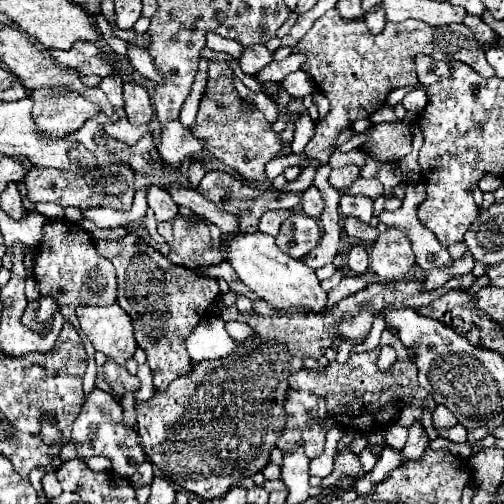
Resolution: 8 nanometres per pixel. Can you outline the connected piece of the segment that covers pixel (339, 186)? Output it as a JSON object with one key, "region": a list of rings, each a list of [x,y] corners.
{"region":[[[344,166],[340,170],[332,170],[330,174],[330,186],[336,188],[340,192],[340,196],[344,194],[344,190],[348,190],[348,186],[360,178],[360,168],[358,166]]]}

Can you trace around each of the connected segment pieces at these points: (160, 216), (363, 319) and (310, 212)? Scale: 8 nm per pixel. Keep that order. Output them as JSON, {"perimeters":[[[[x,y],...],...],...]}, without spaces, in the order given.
{"perimeters":[[[[150,186],[148,190],[148,206],[156,214],[156,222],[166,222],[172,220],[178,214],[178,206],[174,200],[168,196],[168,192],[160,190],[158,186]]],[[[368,310],[360,312],[360,316],[352,316],[350,320],[342,320],[340,324],[340,334],[350,338],[350,340],[358,340],[358,338],[364,338],[368,332],[370,332],[370,326],[372,326],[372,320],[376,318],[378,314],[372,314]]],[[[310,186],[304,192],[304,196],[302,196],[302,210],[304,210],[304,214],[316,220],[316,218],[320,218],[322,208],[324,208],[324,202],[322,202],[322,196],[320,196],[318,188],[316,186]]]]}

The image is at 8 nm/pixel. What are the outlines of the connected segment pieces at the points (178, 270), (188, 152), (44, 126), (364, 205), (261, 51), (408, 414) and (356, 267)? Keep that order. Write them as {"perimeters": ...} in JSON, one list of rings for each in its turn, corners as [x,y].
{"perimeters":[[[[126,234],[120,240],[98,240],[96,250],[108,258],[118,276],[118,304],[134,324],[134,338],[138,348],[146,352],[146,364],[152,370],[154,390],[164,392],[176,376],[192,372],[194,362],[186,350],[186,338],[212,312],[214,302],[220,298],[216,278],[202,276],[198,270],[172,264],[158,250],[148,246],[136,234]]],[[[180,120],[170,122],[168,126],[164,124],[162,134],[160,134],[158,152],[166,160],[168,168],[178,170],[184,158],[190,158],[192,154],[198,154],[203,149],[204,143],[194,138],[192,132]]],[[[50,88],[32,92],[32,118],[36,132],[52,140],[60,140],[76,132],[88,118],[98,114],[96,104],[74,92],[52,92]]],[[[342,196],[340,200],[340,212],[344,216],[354,216],[362,222],[368,222],[372,218],[372,204],[374,200],[368,196]]],[[[252,46],[252,48],[244,48],[242,56],[238,58],[238,66],[242,68],[244,74],[254,76],[260,68],[264,68],[266,64],[272,62],[272,52],[266,46]]],[[[408,406],[408,408],[404,408],[404,412],[400,412],[400,416],[398,416],[398,424],[410,428],[414,422],[420,422],[420,418],[422,418],[422,410],[420,410],[420,408],[412,408],[412,406]]],[[[354,246],[354,248],[350,248],[350,252],[346,254],[346,264],[348,264],[348,268],[352,270],[352,272],[356,272],[356,274],[362,274],[362,272],[366,272],[368,270],[368,252],[364,250],[364,248],[360,248],[360,246]]]]}

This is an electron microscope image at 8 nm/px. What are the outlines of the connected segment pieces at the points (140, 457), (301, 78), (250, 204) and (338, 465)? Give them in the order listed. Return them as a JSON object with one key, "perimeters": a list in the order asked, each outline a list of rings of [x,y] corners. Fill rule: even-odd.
{"perimeters":[[[[94,390],[90,398],[86,400],[80,416],[76,418],[72,426],[72,438],[68,444],[60,450],[60,460],[72,460],[72,458],[90,458],[90,456],[106,456],[112,460],[114,472],[130,478],[138,472],[140,464],[146,460],[146,454],[140,444],[140,436],[122,424],[122,406],[112,400],[108,392]]],[[[302,70],[286,76],[286,78],[282,80],[282,88],[284,88],[290,96],[294,96],[294,98],[304,98],[304,96],[308,96],[308,94],[314,92],[312,80],[310,80],[308,74],[304,74]]],[[[208,172],[200,186],[198,192],[202,196],[206,196],[210,202],[214,202],[220,210],[230,212],[234,216],[240,218],[240,226],[238,232],[256,232],[258,230],[258,220],[260,216],[268,210],[294,210],[300,204],[300,196],[302,194],[282,194],[276,190],[260,190],[256,186],[248,186],[246,182],[240,182],[238,178],[226,174],[226,172]]],[[[348,448],[336,458],[336,462],[334,462],[334,472],[320,482],[320,488],[329,487],[330,484],[334,484],[338,478],[342,478],[344,474],[348,474],[348,476],[358,476],[358,474],[360,474],[360,460],[358,460],[358,456],[352,454]]]]}

